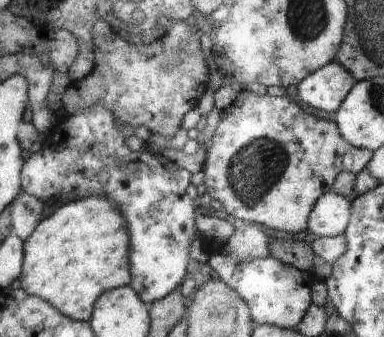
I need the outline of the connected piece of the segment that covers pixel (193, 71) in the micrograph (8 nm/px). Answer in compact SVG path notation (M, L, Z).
M189 19L189 22L180 20L180 23L172 24L172 29L166 37L158 38L158 41L154 40L154 43L146 45L132 45L132 43L128 43L128 39L124 41L122 37L118 37L116 32L112 31L111 26L108 27L108 22L98 21L93 25L92 37L97 43L95 69L84 81L72 83L71 87L67 89L63 99L63 109L72 116L90 105L104 105L114 113L116 121L122 128L125 125L131 125L134 128L144 125L151 133L174 137L178 133L178 125L182 123L184 113L190 111L192 107L197 107L196 101L202 97L202 93L206 91L206 85L208 85L208 65L206 65L206 57L202 55L202 47L198 43L200 35L196 28L202 28L202 26L196 24L193 19Z

